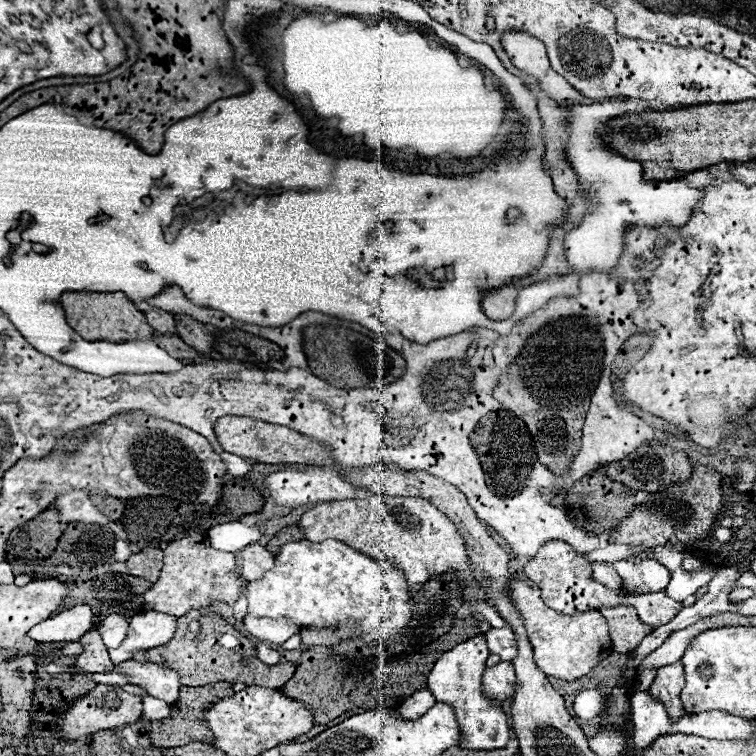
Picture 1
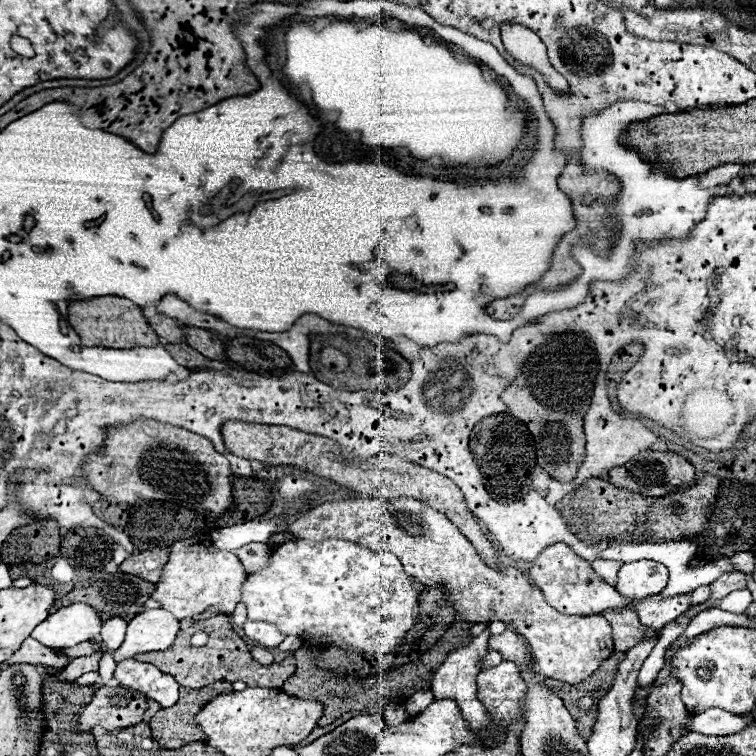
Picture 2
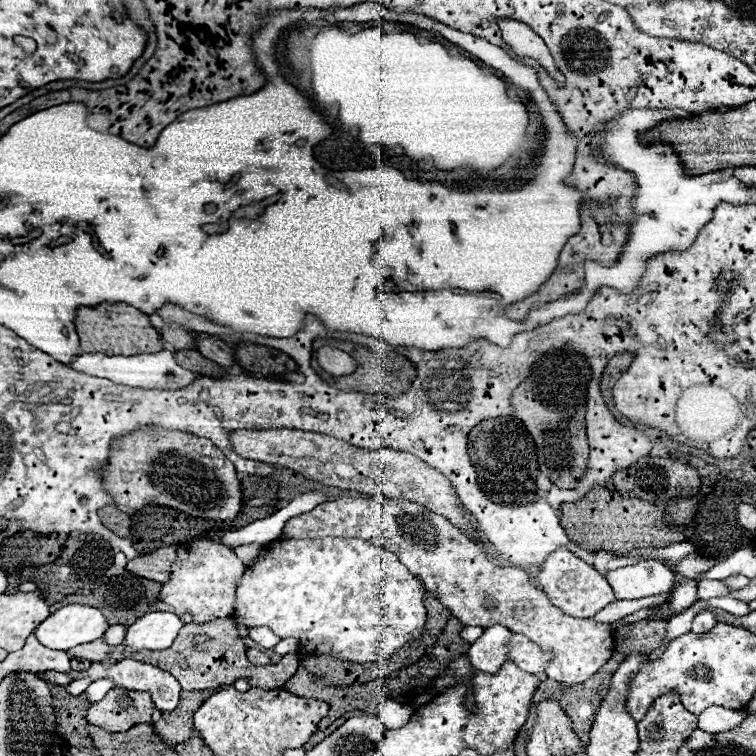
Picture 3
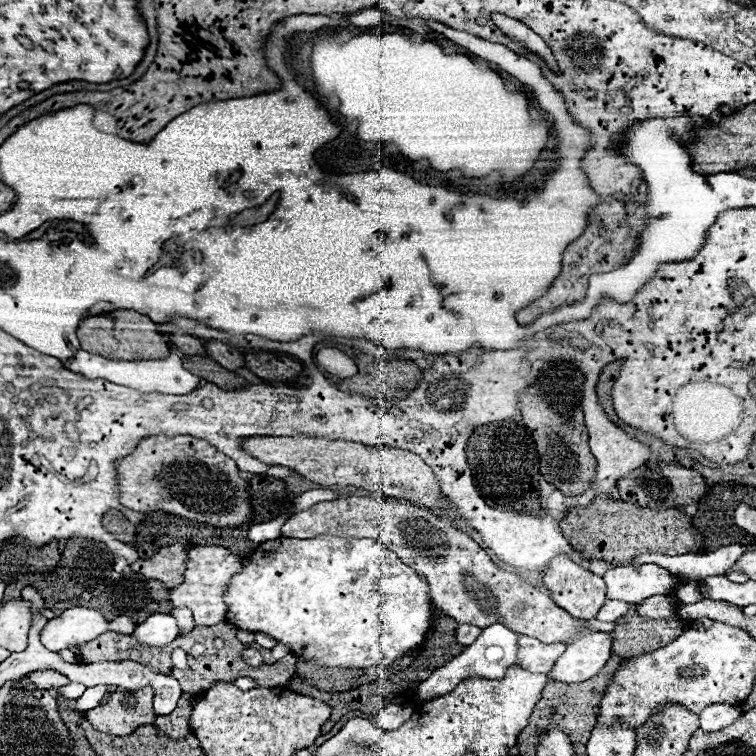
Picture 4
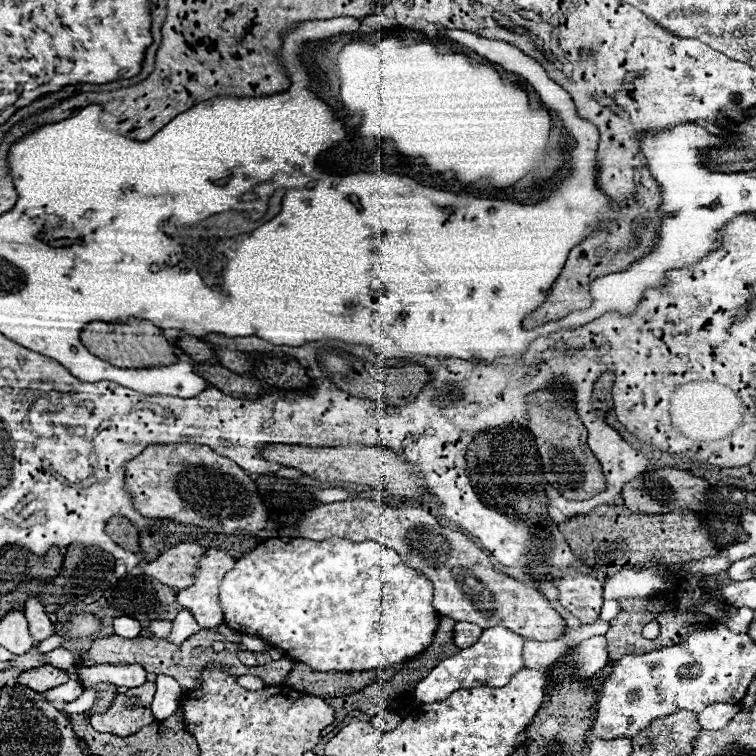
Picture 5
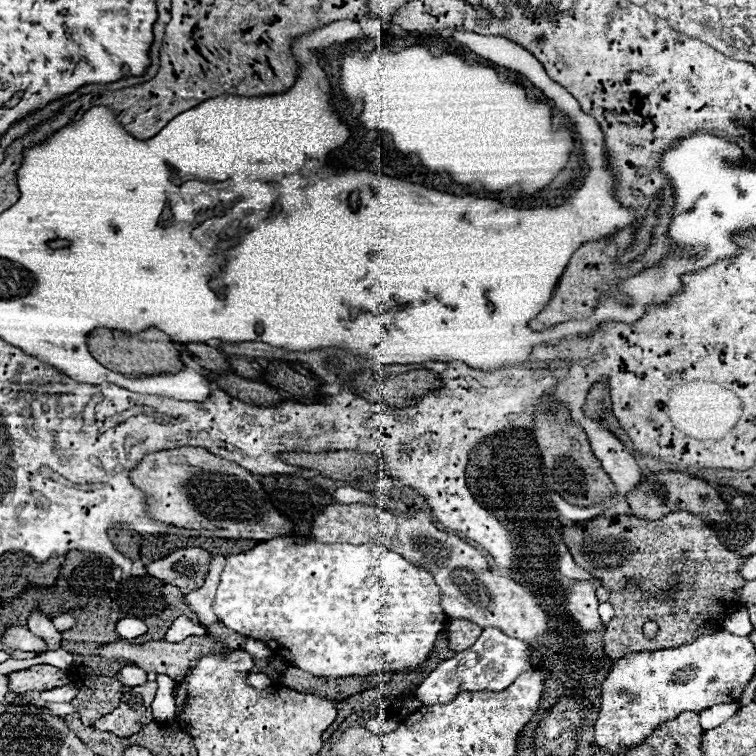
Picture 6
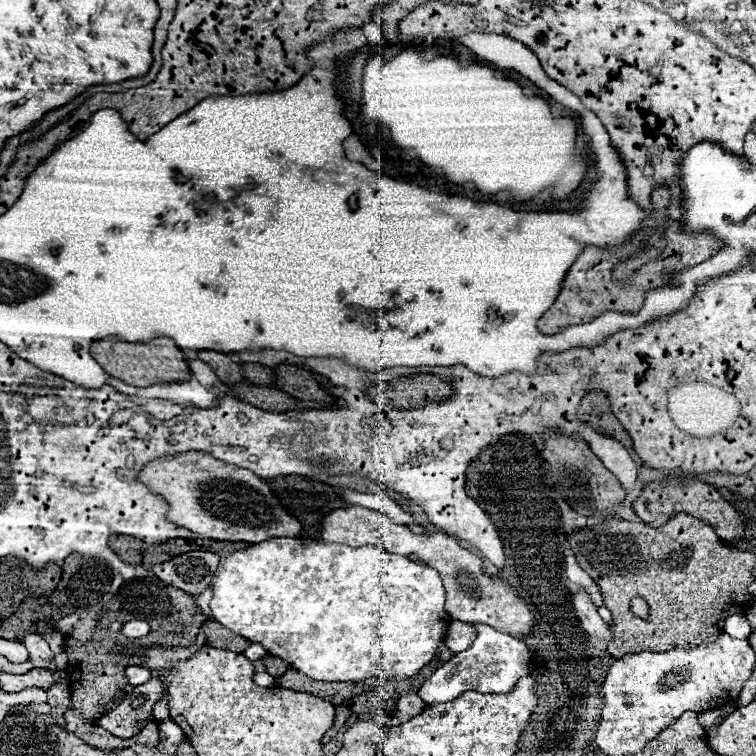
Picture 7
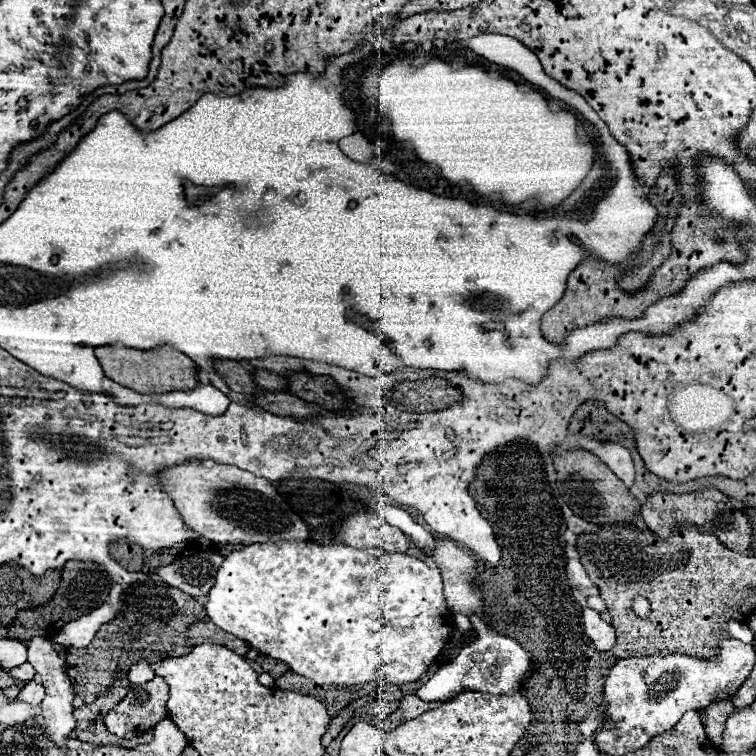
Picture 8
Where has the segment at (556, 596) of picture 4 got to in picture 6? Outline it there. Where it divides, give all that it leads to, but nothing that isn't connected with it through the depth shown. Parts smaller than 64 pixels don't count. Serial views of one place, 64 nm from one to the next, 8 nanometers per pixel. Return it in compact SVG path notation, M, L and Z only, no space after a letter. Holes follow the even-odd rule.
M574 582L572 590L566 594L566 608L580 622L584 632L592 632L602 626L594 590L592 582Z

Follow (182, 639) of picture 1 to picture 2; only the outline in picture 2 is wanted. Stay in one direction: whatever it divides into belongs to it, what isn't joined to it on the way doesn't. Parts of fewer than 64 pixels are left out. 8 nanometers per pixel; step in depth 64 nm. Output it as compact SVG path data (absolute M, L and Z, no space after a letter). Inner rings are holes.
M212 616L208 620L194 620L194 618L184 618L180 632L176 636L176 642L162 652L144 652L144 654L136 654L136 660L144 660L150 662L154 666L158 666L162 672L174 674L174 678L178 680L180 686L184 688L206 688L212 686L218 680L224 682L236 682L242 680L246 682L250 688L280 688L294 672L296 672L296 660L294 658L286 658L280 664L270 664L270 666L262 666L258 664L252 656L250 656L250 648L246 646L246 642L234 632L232 622L226 616ZM196 632L206 632L208 634L208 642L204 646L192 646L190 638Z

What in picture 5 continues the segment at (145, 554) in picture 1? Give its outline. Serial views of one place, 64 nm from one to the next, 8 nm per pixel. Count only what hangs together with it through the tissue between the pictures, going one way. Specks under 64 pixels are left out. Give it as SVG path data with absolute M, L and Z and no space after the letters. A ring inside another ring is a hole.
M182 542L160 554L154 562L144 564L142 572L160 580L166 586L182 590L194 582L194 572L198 570L200 558L204 554L206 550L200 544Z

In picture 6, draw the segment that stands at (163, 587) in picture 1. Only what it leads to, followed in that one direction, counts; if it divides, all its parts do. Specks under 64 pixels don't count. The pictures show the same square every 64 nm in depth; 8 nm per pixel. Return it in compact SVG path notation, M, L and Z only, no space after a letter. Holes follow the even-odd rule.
M214 556L212 564L210 564L210 572L208 572L202 588L186 594L186 600L190 602L192 610L198 614L202 626L218 622L218 618L212 610L212 602L214 602L214 594L216 594L216 588L218 588L218 578L220 578L220 572L222 572L224 564L226 564L224 556Z

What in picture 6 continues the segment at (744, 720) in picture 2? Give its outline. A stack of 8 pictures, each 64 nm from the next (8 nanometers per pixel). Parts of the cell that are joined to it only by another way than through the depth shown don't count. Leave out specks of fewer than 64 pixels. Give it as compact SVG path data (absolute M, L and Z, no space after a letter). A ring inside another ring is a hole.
M730 702L730 704L716 704L708 710L702 710L700 712L700 724L704 730L712 730L716 726L720 726L722 722L726 722L726 718L730 718L732 714L736 714L740 706L736 702Z

